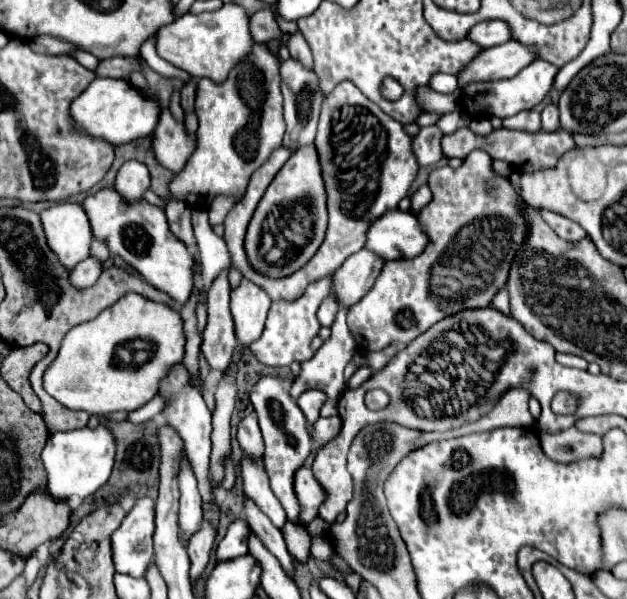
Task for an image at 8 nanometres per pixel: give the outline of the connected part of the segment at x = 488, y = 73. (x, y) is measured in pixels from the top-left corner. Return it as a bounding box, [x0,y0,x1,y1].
[458,40,536,88]

